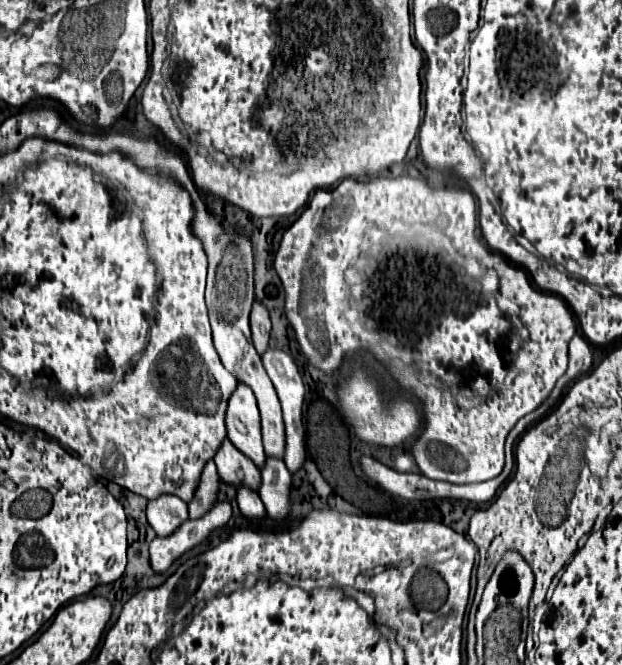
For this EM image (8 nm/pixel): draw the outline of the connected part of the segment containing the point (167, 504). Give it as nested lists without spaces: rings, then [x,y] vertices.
[[[163,495],[161,499],[149,501],[147,519],[159,537],[169,537],[179,529],[181,523],[189,519],[187,503],[177,497]]]

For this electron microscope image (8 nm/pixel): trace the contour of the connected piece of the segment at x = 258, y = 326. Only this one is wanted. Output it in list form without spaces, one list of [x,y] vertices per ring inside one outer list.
[[[253,303],[251,311],[251,333],[253,333],[253,345],[259,355],[263,355],[269,347],[269,331],[271,331],[271,321],[269,313],[261,303]]]

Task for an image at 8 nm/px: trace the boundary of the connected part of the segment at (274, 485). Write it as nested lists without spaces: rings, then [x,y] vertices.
[[[267,459],[261,471],[261,489],[259,497],[267,509],[267,515],[273,521],[285,521],[291,511],[289,493],[291,493],[291,473],[285,463],[279,459]]]

